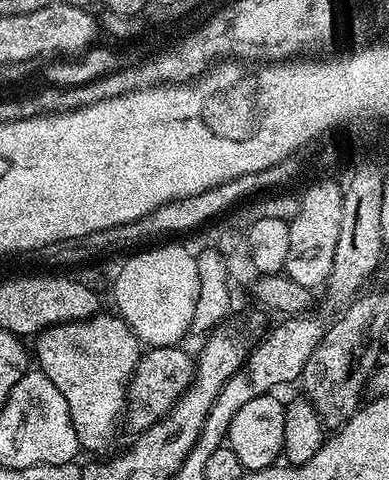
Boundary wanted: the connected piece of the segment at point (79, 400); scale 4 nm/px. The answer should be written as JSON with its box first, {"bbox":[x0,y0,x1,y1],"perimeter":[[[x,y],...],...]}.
{"bbox":[35,312,143,456],"perimeter":[[[98,312],[81,322],[48,326],[35,338],[36,365],[45,373],[47,380],[63,392],[80,449],[94,450],[97,456],[108,455],[114,449],[117,421],[120,418],[122,421],[127,410],[129,381],[137,371],[137,361],[143,353],[142,343],[137,341],[133,329],[116,313],[105,313]]]}

